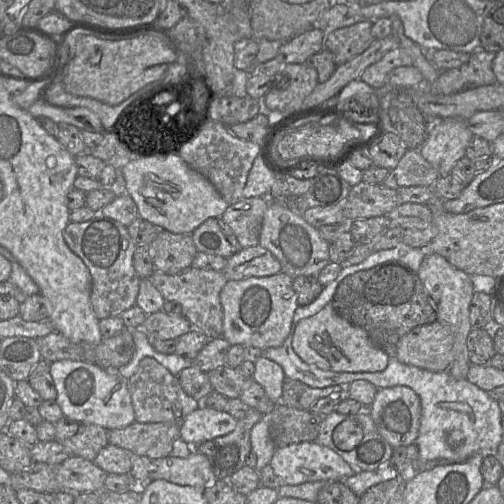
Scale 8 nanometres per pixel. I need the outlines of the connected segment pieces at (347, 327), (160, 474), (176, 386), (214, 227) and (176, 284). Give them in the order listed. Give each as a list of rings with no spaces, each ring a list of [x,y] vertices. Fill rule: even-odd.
[[[330,302],[316,314],[298,322],[292,347],[305,363],[335,372],[381,372],[390,359],[386,352],[373,345],[364,329],[339,316]]]
[[[195,450],[186,458],[168,456],[159,459],[149,481],[157,479],[201,489],[217,480],[208,458]]]
[[[145,357],[139,362],[135,373],[127,379],[127,386],[135,421],[139,423],[166,422],[180,426],[187,415],[202,404],[183,390],[178,377],[151,357]]]
[[[221,217],[206,219],[191,233],[191,237],[197,251],[206,254],[229,258],[242,249]]]
[[[189,267],[178,274],[166,274],[154,270],[149,278],[166,301],[176,301],[182,307],[182,315],[190,322],[192,329],[197,329],[208,338],[222,336],[223,308],[220,291],[228,281],[222,271]]]

